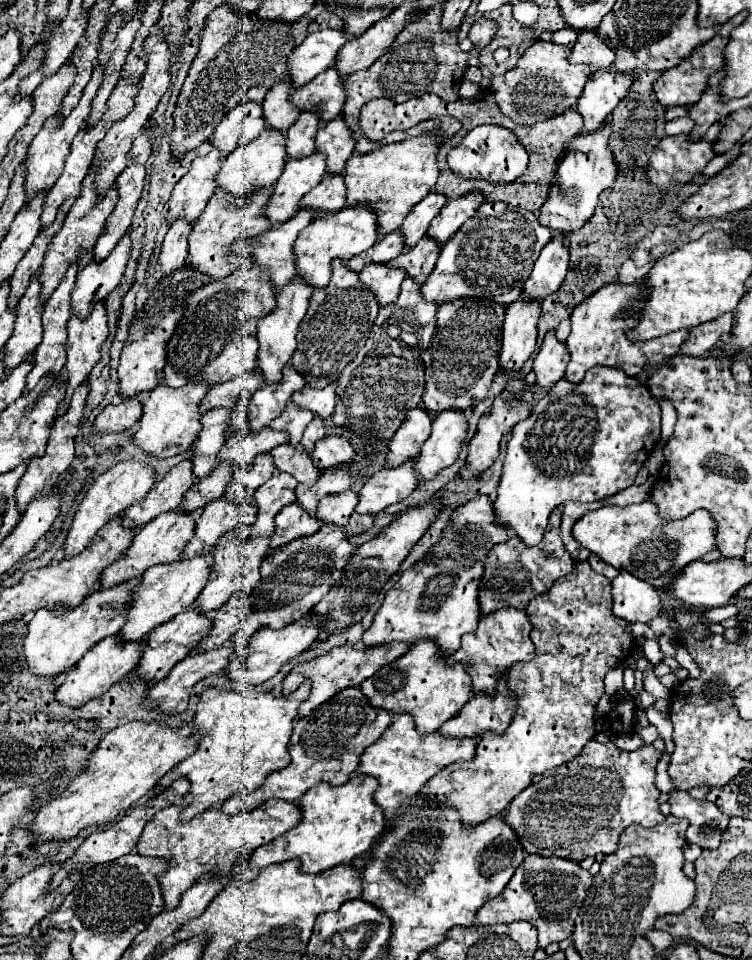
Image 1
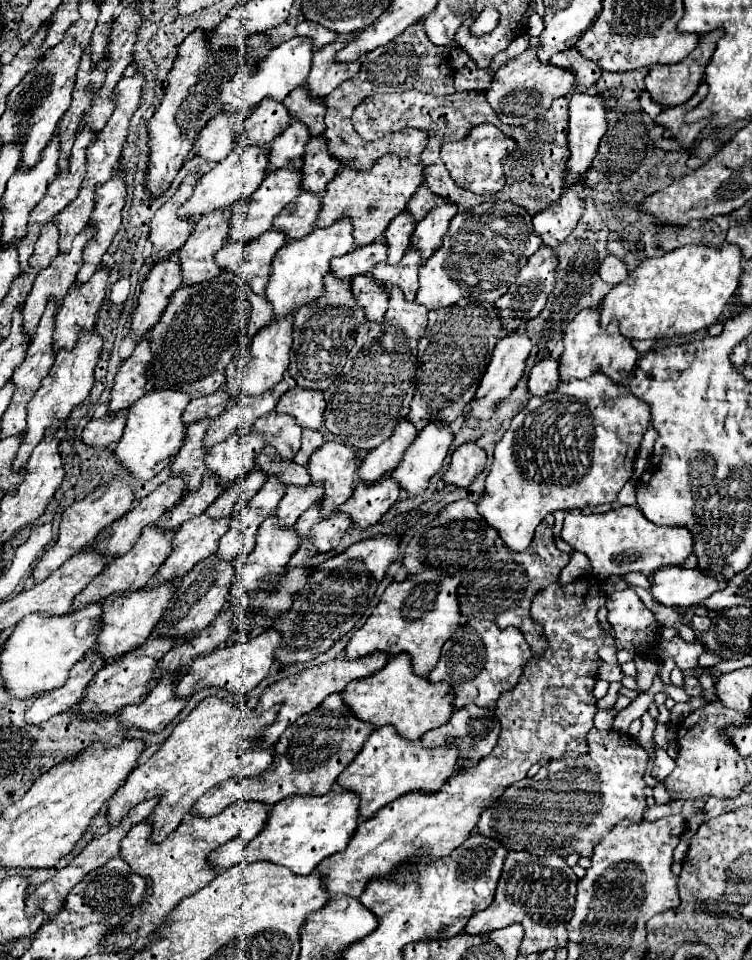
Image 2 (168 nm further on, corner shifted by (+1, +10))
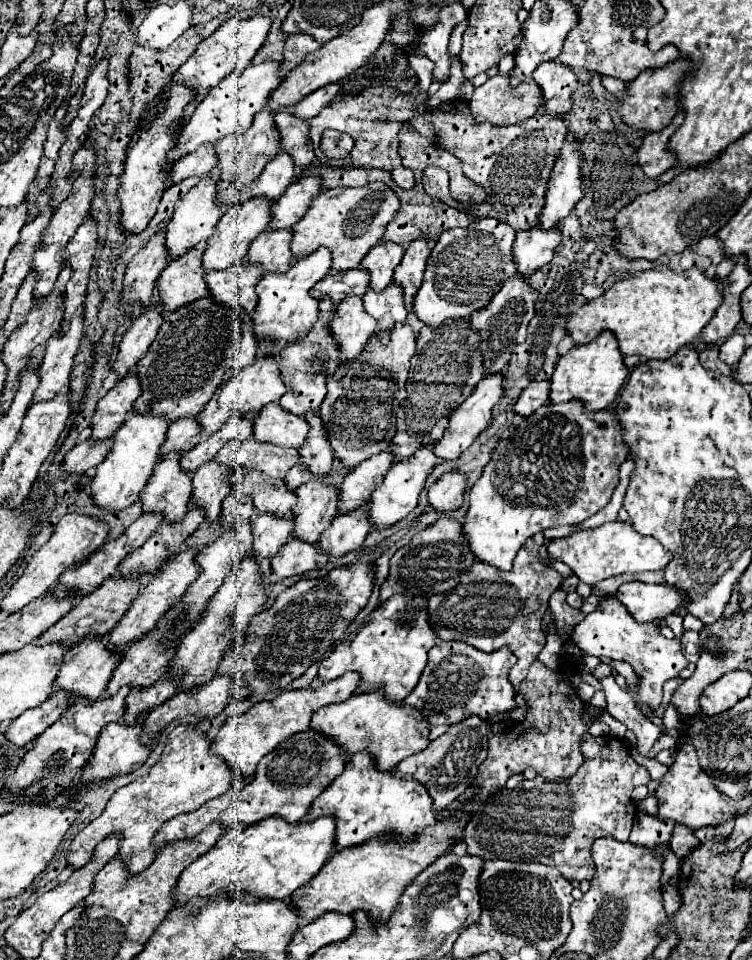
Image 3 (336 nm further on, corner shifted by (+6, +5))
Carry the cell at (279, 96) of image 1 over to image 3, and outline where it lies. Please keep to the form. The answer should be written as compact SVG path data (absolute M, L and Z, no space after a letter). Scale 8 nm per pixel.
M258 112L254 116L254 122L252 126L248 128L246 134L232 134L232 136L226 136L222 140L216 142L216 158L218 158L218 178L224 180L224 182L242 182L242 184L250 184L254 182L264 166L278 154L278 134L274 134L274 120L272 120L272 114L266 114L266 112Z

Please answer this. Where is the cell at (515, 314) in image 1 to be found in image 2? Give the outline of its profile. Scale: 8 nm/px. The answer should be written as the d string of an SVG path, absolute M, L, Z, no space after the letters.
M507 331L493 349L493 357L491 357L489 367L479 383L475 399L467 407L467 415L471 413L475 419L489 419L493 415L495 405L499 401L503 401L505 397L509 397L511 389L523 377L523 369L525 369L525 361L527 361L529 353L531 353L531 339L527 337L527 331Z

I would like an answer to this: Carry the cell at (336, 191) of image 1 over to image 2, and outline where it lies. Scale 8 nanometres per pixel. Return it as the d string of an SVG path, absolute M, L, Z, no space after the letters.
M303 191L293 203L289 203L279 213L279 217L275 217L273 229L285 231L289 239L305 237L317 225L317 217L321 213L321 197L323 193Z

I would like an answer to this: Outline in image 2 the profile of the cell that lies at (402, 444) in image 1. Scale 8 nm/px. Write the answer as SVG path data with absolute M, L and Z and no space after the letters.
M409 419L399 421L393 435L387 441L383 441L379 447L371 449L371 453L365 457L363 465L359 467L359 477L363 479L363 483L375 483L379 477L383 477L383 473L395 469L403 453L411 445L411 441L417 437L417 433L419 431Z

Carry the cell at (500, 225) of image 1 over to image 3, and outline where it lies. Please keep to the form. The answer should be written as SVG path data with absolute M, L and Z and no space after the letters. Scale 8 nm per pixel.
M478 218L472 222L470 228L454 228L454 230L442 232L440 240L430 252L424 284L414 296L414 314L418 316L418 320L422 320L428 326L440 326L446 320L468 318L472 312L484 308L492 300L492 296L502 288L502 282L518 274L512 260L514 238L516 238L516 230L494 218Z

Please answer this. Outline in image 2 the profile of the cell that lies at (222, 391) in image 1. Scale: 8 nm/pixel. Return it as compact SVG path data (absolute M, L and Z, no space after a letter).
M219 387L213 395L207 395L207 397L197 397L193 399L187 409L183 411L183 421L185 423L193 423L197 419L203 419L203 417L217 417L221 415L231 403L231 395L225 391L225 387Z

